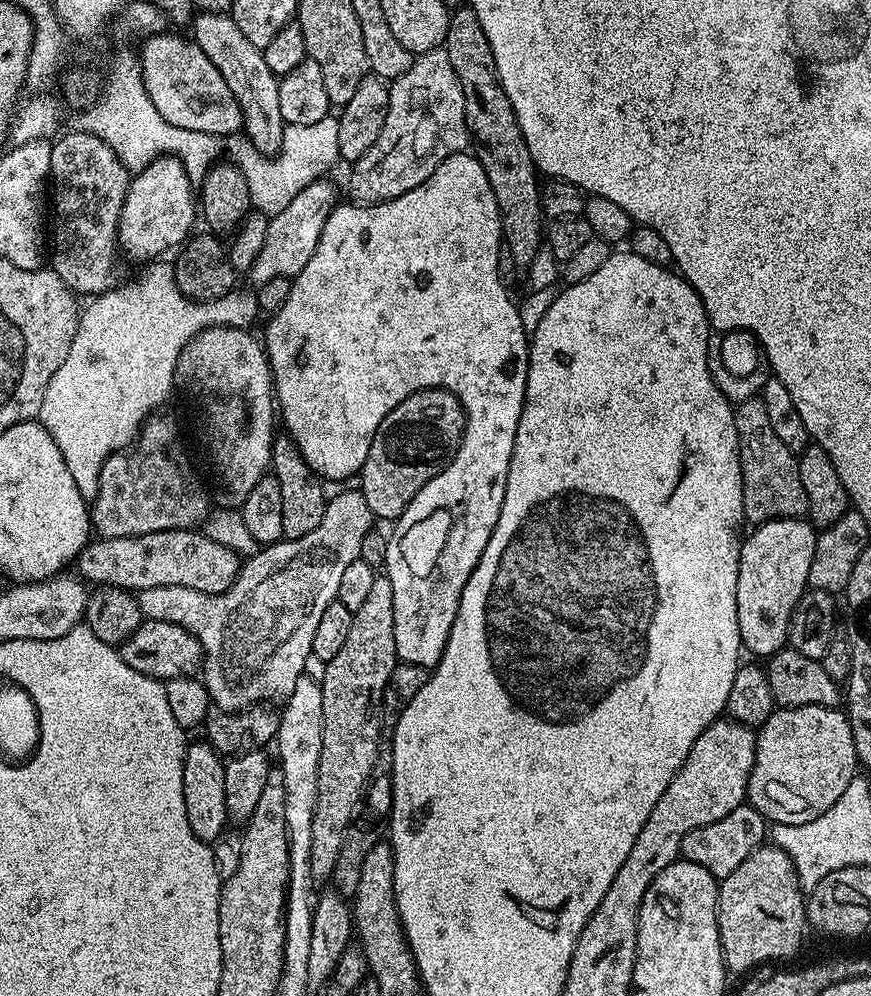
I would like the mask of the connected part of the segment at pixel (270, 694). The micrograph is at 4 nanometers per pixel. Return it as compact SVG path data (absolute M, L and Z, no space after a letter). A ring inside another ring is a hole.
M345 490L328 500L322 522L318 522L310 534L302 534L297 540L281 538L253 551L225 592L202 594L198 590L186 590L186 586L142 588L138 592L140 609L147 619L174 622L194 634L202 653L202 679L213 704L227 712L243 712L267 705L267 700L283 702L290 690L294 690L294 682L305 675L307 668L304 667L312 656L314 629L318 627L326 606L336 599L346 566L360 559L362 538L366 538L373 528L374 517L370 506L366 506L366 498L358 490Z

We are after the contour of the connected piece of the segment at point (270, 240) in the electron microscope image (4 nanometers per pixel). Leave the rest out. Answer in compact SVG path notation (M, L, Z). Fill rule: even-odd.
M321 178L310 182L306 190L300 191L292 199L290 206L286 206L286 210L271 217L266 230L266 242L262 242L262 251L258 254L258 258L254 258L250 273L253 285L259 286L270 282L272 278L283 276L295 278L302 270L302 266L310 262L314 246L318 246L318 238L322 238L322 226L326 226L326 218L336 209L337 203L335 186L328 178Z

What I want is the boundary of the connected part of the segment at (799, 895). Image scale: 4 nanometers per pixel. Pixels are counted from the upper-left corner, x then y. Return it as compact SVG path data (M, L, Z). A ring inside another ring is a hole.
M771 842L761 844L753 850L750 858L746 858L746 862L742 862L742 866L738 866L738 870L734 870L734 874L719 881L718 887L718 934L724 966L729 973L744 972L755 964L766 963L767 960L780 960L799 946L800 939L804 936L804 928L806 929L806 896L798 882L792 857L787 856L782 849Z

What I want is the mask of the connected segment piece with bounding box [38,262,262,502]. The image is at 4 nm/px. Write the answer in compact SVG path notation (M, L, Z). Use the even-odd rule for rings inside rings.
M164 262L149 263L145 267L148 269L133 284L125 283L103 292L83 305L74 342L70 342L70 354L66 354L66 362L54 370L54 378L50 378L50 386L46 386L46 394L42 394L39 423L54 438L70 474L74 474L78 490L89 502L96 496L104 459L129 447L135 441L140 425L171 394L176 384L178 358L185 346L203 328L213 328L216 324L251 329L256 315L260 316L262 312L255 295L241 290L230 291L217 300L190 300L178 290L173 265L160 263Z

